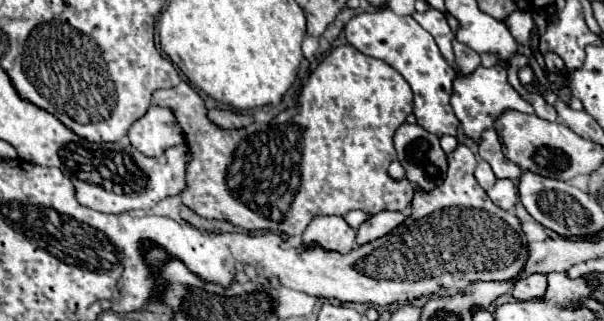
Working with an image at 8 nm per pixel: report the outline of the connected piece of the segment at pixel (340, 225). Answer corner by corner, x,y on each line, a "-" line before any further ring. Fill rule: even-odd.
317,216
303,232
303,242
319,242
327,250
345,254
355,246
355,228
343,216

